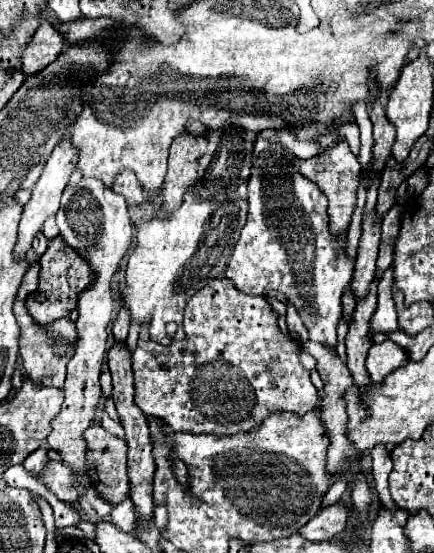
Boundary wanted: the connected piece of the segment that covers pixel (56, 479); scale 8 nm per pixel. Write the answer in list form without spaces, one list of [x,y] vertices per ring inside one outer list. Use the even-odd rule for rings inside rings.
[[[50,461],[42,473],[30,473],[36,481],[44,483],[60,501],[76,501],[78,493],[74,491],[74,475],[60,461]]]

